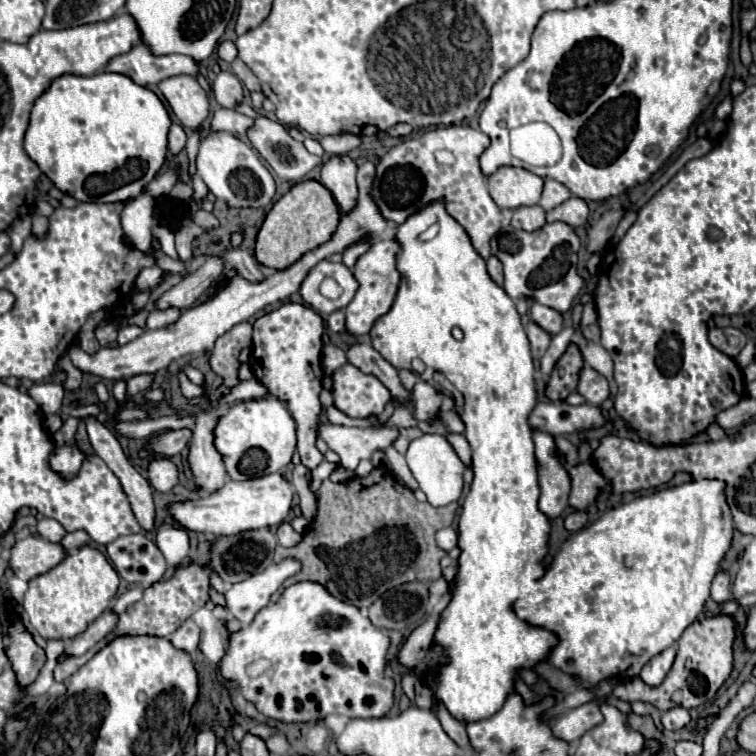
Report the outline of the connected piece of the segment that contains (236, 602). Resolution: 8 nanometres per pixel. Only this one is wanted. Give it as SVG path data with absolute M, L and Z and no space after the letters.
M286 557L280 563L272 563L266 571L232 585L226 591L226 607L228 611L246 627L254 621L256 613L270 603L270 597L278 591L278 587L288 579L302 571L302 563L296 557Z

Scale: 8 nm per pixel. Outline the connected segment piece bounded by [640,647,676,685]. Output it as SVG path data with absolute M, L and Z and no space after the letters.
M668 647L662 653L658 653L656 657L652 657L640 673L642 681L648 685L660 685L674 663L674 657L676 657L676 647Z

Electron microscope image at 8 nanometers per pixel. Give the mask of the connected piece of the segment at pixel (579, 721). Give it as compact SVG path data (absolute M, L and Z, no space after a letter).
M586 703L586 705L580 705L578 709L572 709L570 713L564 713L562 717L554 719L552 733L554 733L554 737L570 743L574 739L580 739L594 725L602 723L602 719L604 717L598 709L598 703Z

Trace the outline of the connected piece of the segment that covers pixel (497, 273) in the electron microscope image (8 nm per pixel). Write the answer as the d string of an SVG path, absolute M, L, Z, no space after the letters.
M490 255L490 259L488 259L488 273L490 273L490 277L494 279L494 283L496 283L498 287L502 287L502 263L500 263L496 257L492 257L492 255Z

